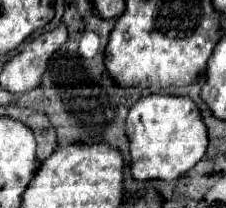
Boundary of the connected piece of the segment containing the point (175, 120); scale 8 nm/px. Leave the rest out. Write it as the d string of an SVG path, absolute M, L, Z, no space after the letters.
M146 96L138 100L126 118L126 136L130 140L130 172L138 182L166 180L172 182L188 172L204 156L208 146L206 126L198 116L198 108L188 98Z

